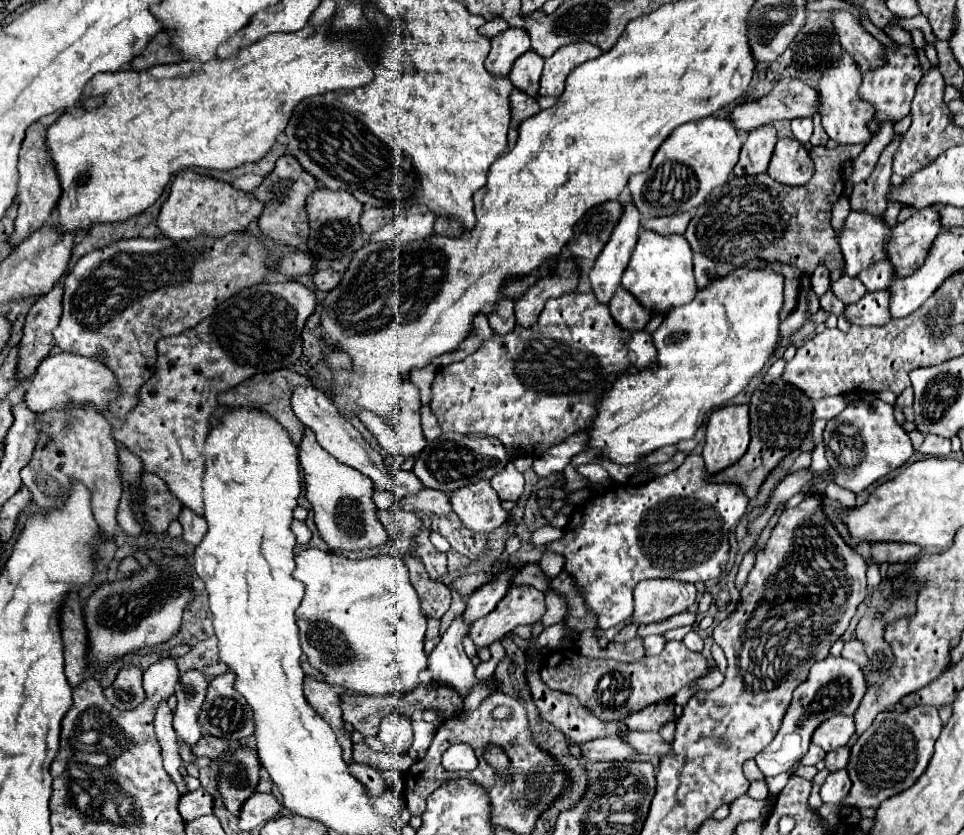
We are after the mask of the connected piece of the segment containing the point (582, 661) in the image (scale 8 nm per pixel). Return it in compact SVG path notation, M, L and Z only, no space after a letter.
M668 642L664 652L658 656L644 656L638 662L624 664L606 658L586 658L576 650L552 652L540 674L542 680L552 688L566 694L574 694L584 708L588 708L602 722L620 722L624 716L634 714L646 706L672 698L680 688L688 686L696 678L708 672L708 660L684 646L684 642Z

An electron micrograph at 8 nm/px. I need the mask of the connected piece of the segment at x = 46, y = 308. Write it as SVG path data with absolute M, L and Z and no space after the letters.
M56 282L52 290L40 296L34 306L28 310L24 322L24 336L20 342L20 360L18 360L18 376L26 380L38 364L52 352L54 336L52 330L58 326L62 316L62 290L64 284Z

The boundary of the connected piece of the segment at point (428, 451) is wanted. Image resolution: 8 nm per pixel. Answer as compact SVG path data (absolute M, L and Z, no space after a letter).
M444 432L440 438L426 444L424 452L416 456L416 476L426 488L440 490L452 494L476 480L490 480L494 474L502 472L504 464L508 464L510 456L500 444L500 440L492 436L480 434L458 434L458 432Z

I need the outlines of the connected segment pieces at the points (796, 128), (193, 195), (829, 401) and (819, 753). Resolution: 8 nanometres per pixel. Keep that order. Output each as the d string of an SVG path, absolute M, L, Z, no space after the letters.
M796 118L792 120L792 134L800 144L810 142L812 136L812 118Z
M182 170L176 174L170 186L170 196L162 204L158 216L158 228L164 236L172 240L192 238L198 234L208 236L224 236L228 232L246 230L246 226L262 214L262 204L250 196L250 192L236 190L232 184L216 180L206 174L198 174L194 170Z
M832 396L832 398L822 398L814 402L814 416L816 418L832 418L836 414L840 414L846 406L844 396Z
M810 744L810 752L806 752L806 756L800 760L800 764L802 766L816 766L822 758L824 758L824 750L820 748L820 746L816 746L816 744Z

